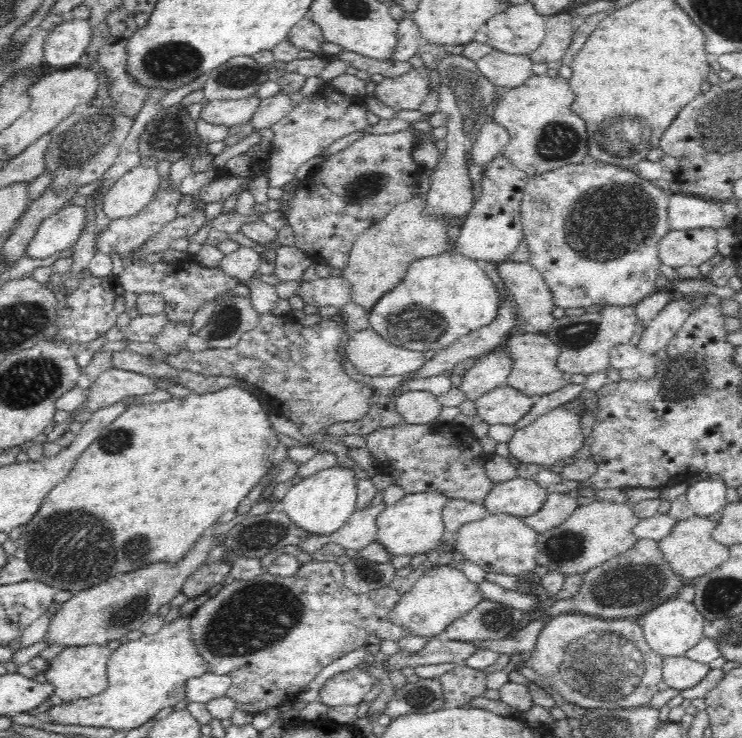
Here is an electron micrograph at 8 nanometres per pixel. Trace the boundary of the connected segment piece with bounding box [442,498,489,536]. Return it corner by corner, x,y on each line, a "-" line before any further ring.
449,499
442,510
443,521
447,535
454,535
468,522
482,520
489,515
484,505
479,505
464,499

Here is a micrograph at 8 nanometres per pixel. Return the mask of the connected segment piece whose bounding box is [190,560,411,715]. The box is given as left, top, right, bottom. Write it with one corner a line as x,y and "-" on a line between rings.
313,560
302,565
297,574
292,577
275,576
266,572
252,580
236,579
232,584
224,584
224,588
222,588
216,596
213,595
210,600
204,602
204,604
190,616
192,639
194,640
196,649
198,649
198,653
200,653
200,657
204,658
204,661
208,662
208,665
210,665
208,672
228,675
230,679
233,680
226,695
235,701
237,709
255,715
260,714
260,712
266,712
266,710
270,710
270,708
278,708
286,705
288,702
294,701
296,694
298,694
300,690
304,690
324,666
328,666
328,664
334,662
334,660
338,660
338,658
342,658
342,656
346,656
346,654
350,654
350,652
354,652
354,650
365,648
366,642
368,642
370,636
395,642
411,636
410,628
399,626
388,619
388,616
390,616
392,610
397,606
400,598
400,594
389,587
372,590
365,594
354,594
345,586
344,572
341,566
334,561

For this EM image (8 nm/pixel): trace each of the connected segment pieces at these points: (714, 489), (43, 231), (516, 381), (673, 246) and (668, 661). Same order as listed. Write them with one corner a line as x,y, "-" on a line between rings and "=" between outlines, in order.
700,477
690,482
687,499
690,508
698,516
708,517
714,512
722,511
726,502
726,483
722,479
712,480
=
67,205
57,210
50,218
46,218
38,228
36,235
28,245
26,254
32,258
48,258
58,252
74,248
84,228
87,226
86,207
=
516,334
508,338
505,348
508,348
508,353
510,353
510,359
512,359
513,363
507,384
522,391
525,395
539,398
571,382
570,378
572,376
559,370
556,363
560,354
560,347
547,334
=
704,229
671,230
659,242
661,264
680,266
700,266
718,253
717,230
=
686,656
663,658
663,681
680,691
696,686
710,670
708,664
696,662

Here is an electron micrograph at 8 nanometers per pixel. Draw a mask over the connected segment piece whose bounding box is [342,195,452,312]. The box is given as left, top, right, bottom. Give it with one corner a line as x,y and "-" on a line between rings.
414,195
411,199
397,204
383,220
364,230
364,233
355,239
342,277
350,283
352,302
360,304
366,312
406,276
414,261
452,249
448,238
448,228
452,226
449,220
446,217
424,215
424,204
426,196

